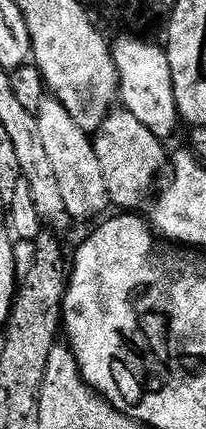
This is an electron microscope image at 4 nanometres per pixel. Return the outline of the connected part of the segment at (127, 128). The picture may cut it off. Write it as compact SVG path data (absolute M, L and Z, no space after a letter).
M122 107L112 108L94 132L93 147L100 164L110 204L121 211L137 211L148 202L149 191L165 159L164 144Z

